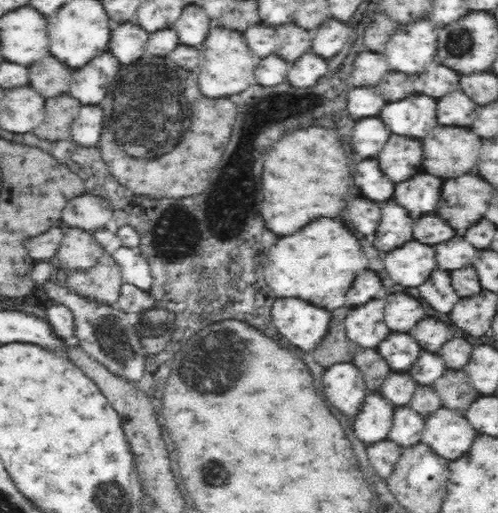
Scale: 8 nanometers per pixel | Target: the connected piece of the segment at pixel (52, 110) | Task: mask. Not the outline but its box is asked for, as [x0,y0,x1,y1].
[31,95,79,141]

